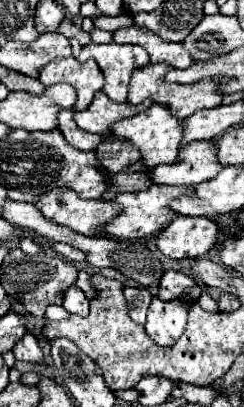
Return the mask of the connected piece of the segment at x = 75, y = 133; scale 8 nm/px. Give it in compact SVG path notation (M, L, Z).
M70 109L58 113L58 129L62 131L64 139L66 139L72 147L76 147L76 149L94 151L94 149L100 145L100 135L82 131L82 129L74 123L72 115L74 115L74 111L70 111Z

